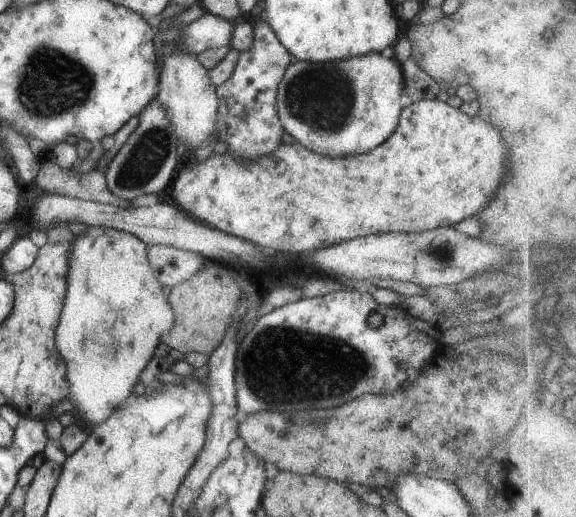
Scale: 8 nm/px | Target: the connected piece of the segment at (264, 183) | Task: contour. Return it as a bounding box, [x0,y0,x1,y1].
[171,99,508,254]

